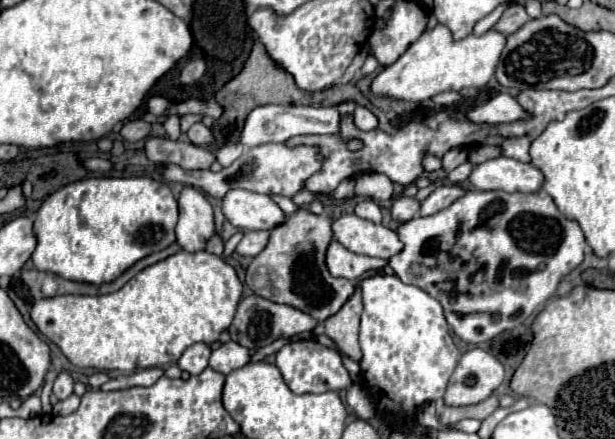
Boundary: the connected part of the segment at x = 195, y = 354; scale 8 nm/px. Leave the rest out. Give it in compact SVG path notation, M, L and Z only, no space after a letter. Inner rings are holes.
M193 344L183 352L177 364L181 370L187 370L189 374L201 374L207 368L209 354L211 354L211 348L207 344Z

